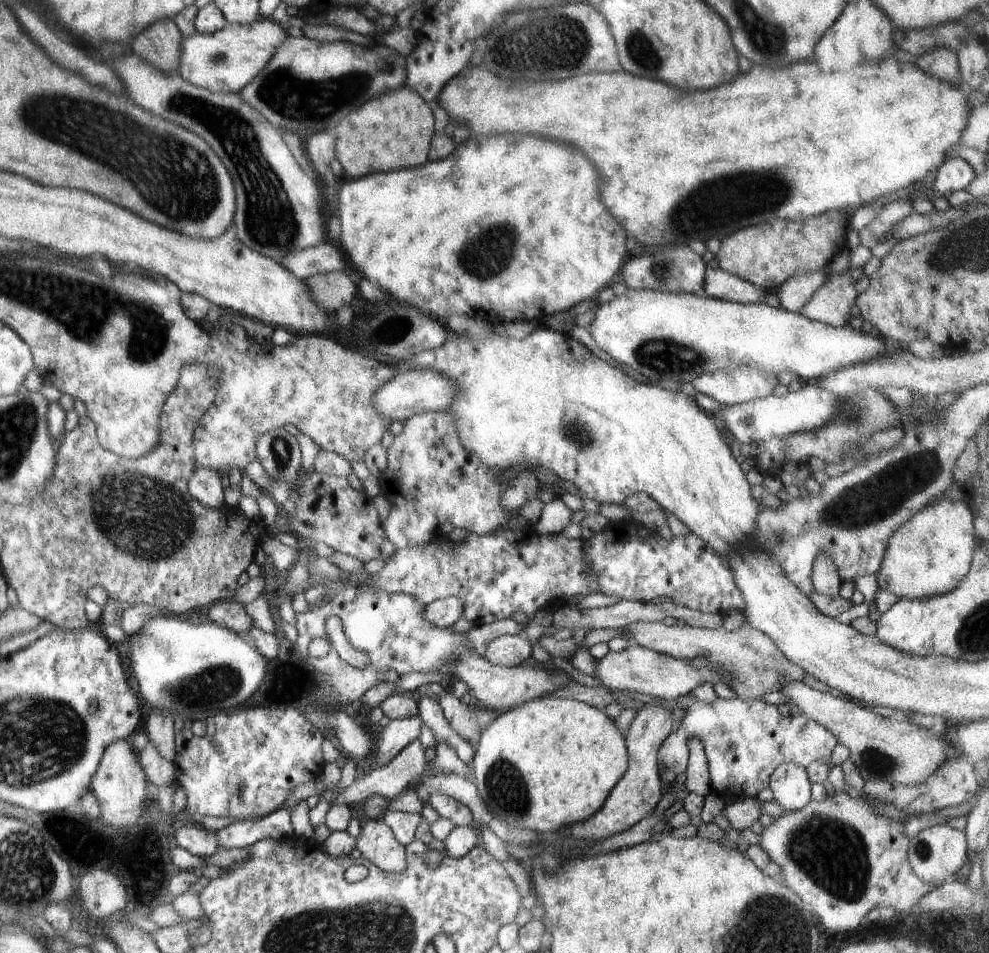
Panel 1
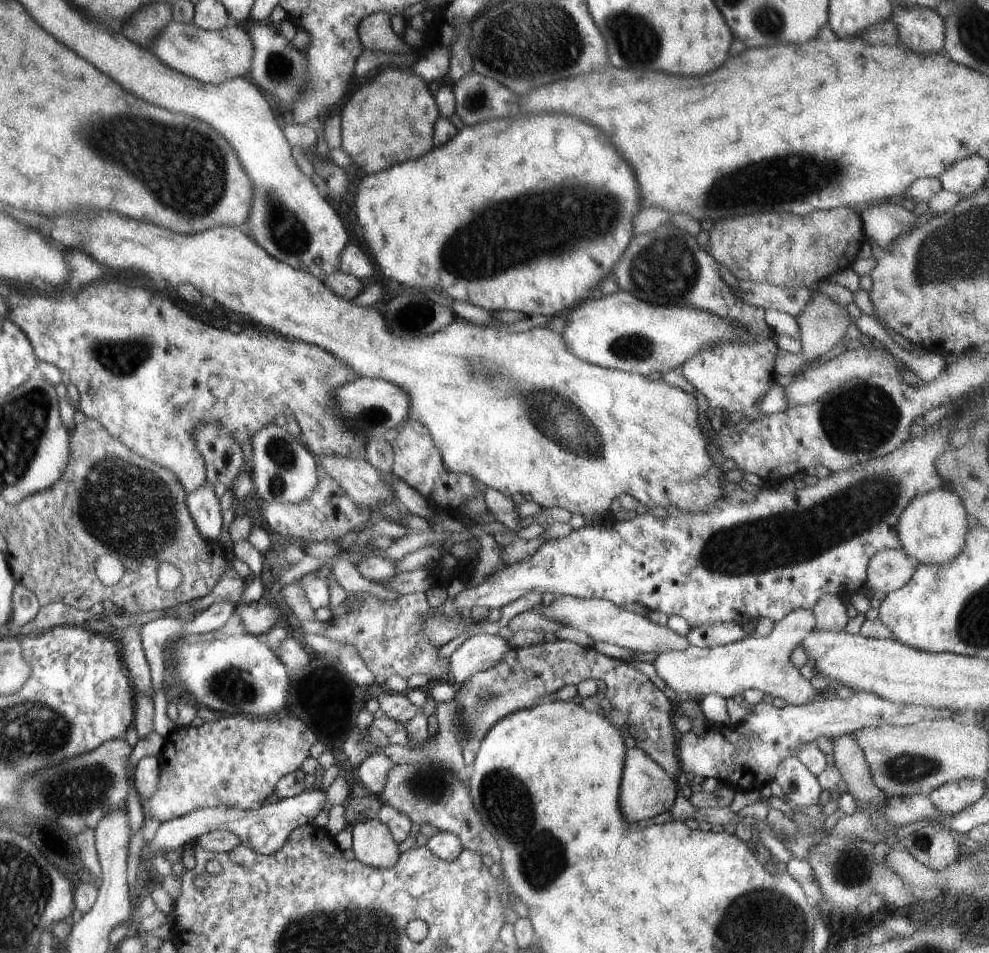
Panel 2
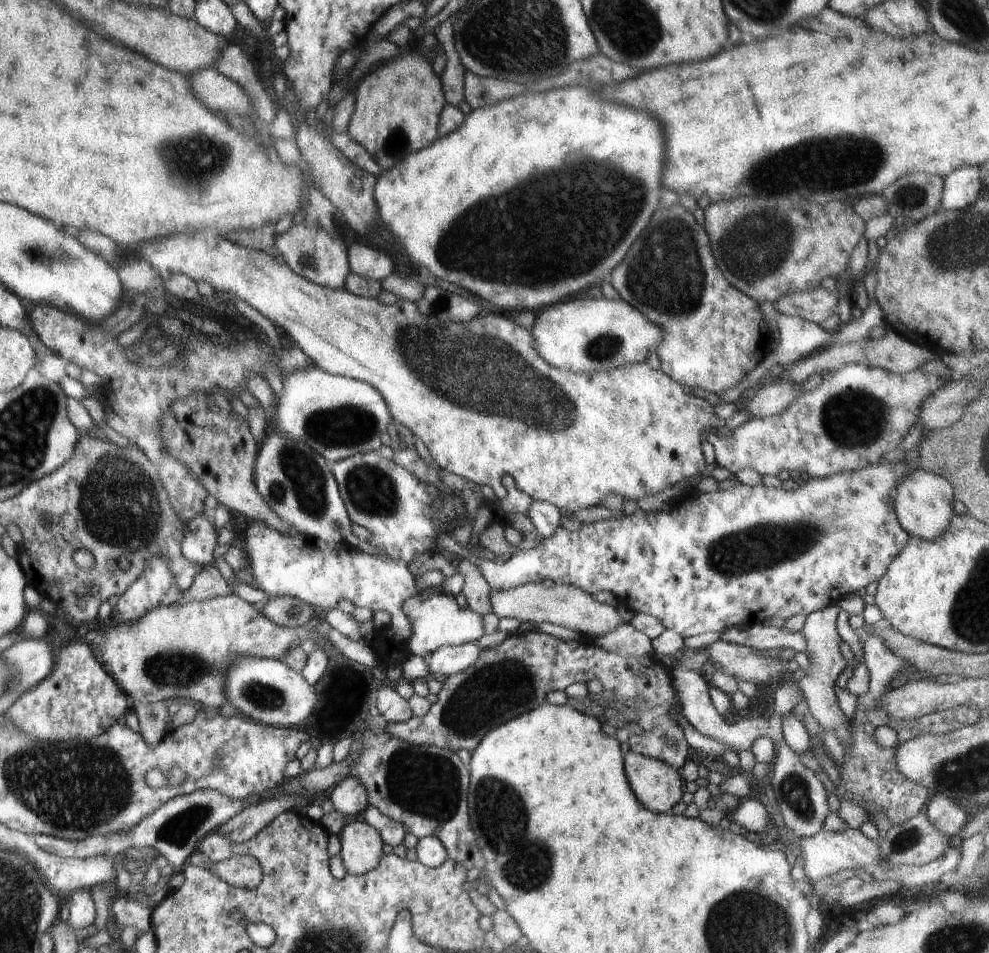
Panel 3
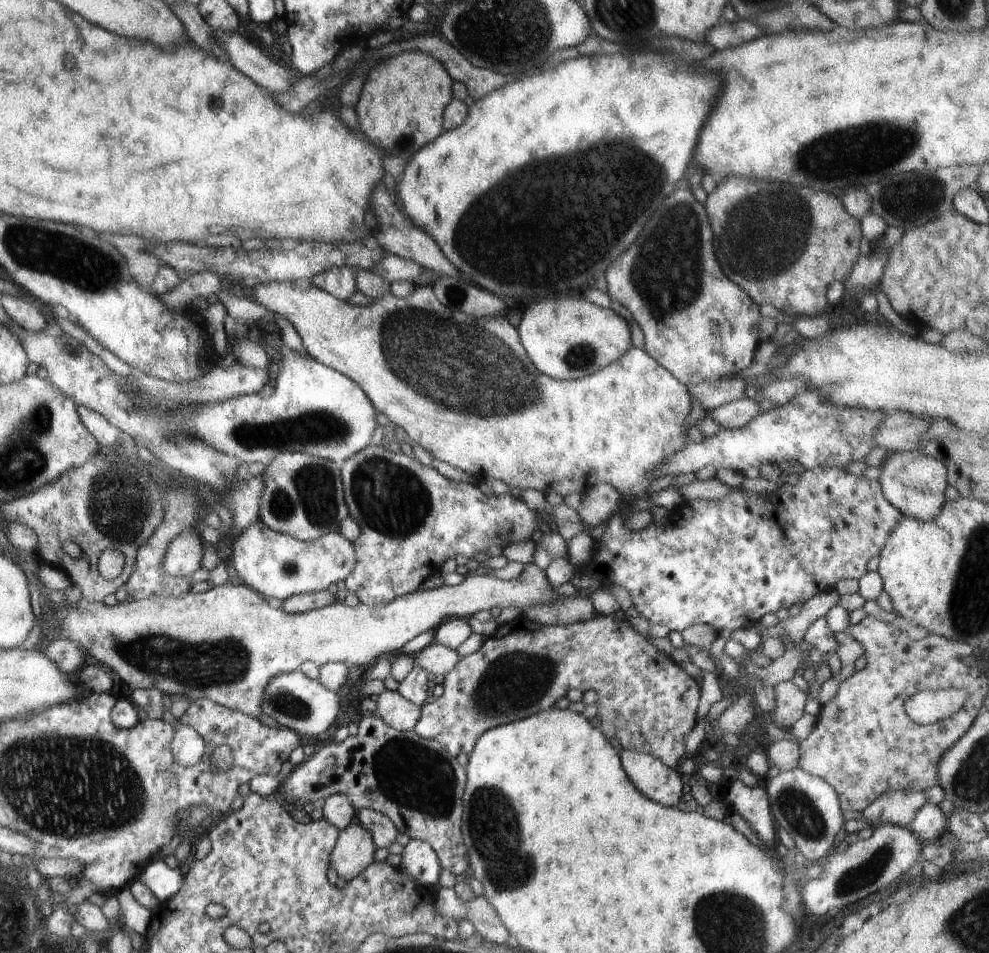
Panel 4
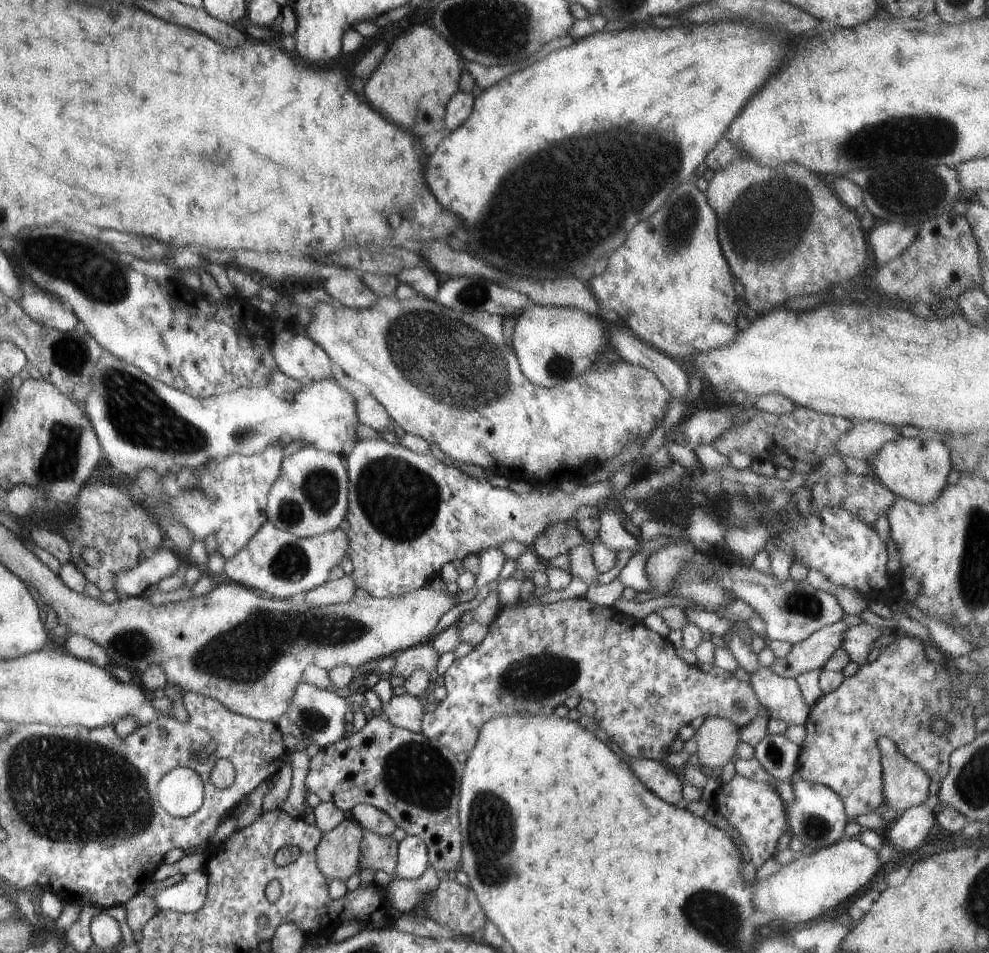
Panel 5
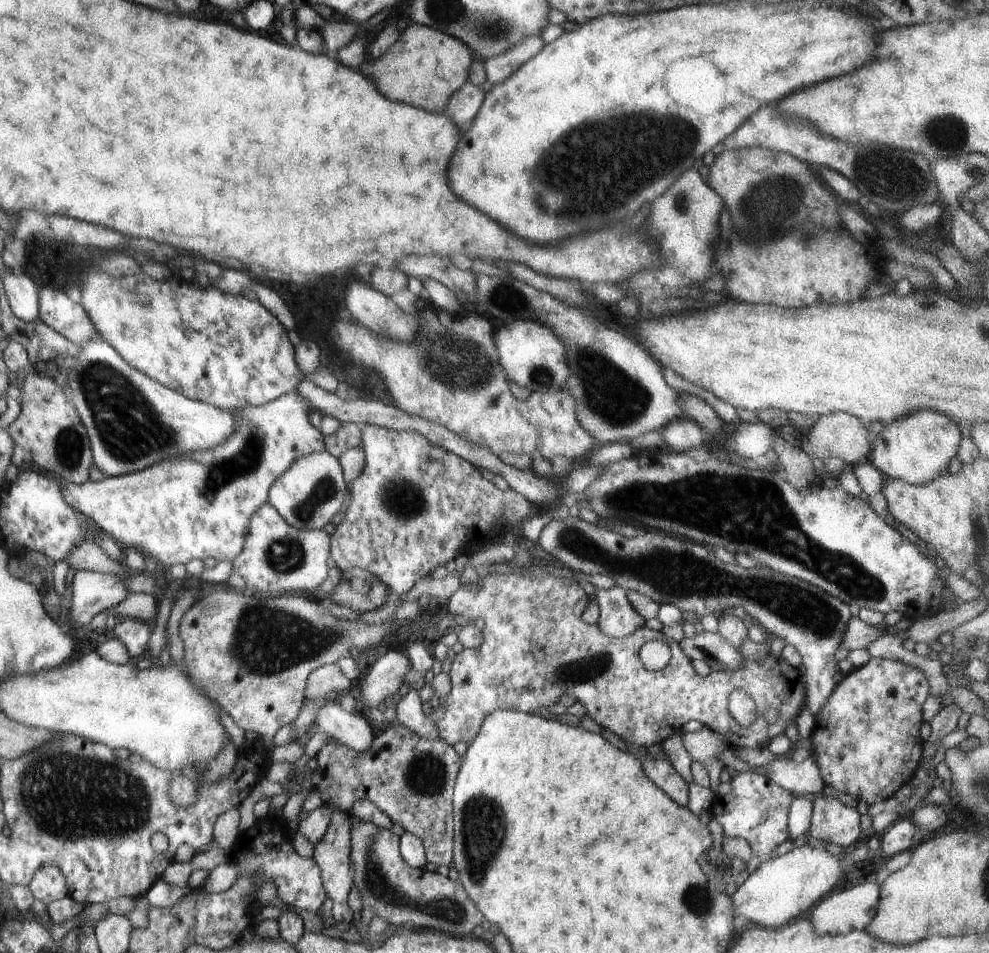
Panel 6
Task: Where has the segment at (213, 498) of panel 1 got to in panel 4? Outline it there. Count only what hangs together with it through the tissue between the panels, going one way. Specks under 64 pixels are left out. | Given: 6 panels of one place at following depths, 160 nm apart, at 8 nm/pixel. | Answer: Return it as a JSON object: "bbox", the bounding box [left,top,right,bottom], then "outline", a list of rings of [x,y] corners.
{"bbox":[162,528,205,579],"outline":[[[193,528],[184,530],[177,538],[174,538],[164,554],[162,568],[166,574],[174,578],[188,579],[200,564],[205,562],[203,557],[202,537],[196,534]]]}

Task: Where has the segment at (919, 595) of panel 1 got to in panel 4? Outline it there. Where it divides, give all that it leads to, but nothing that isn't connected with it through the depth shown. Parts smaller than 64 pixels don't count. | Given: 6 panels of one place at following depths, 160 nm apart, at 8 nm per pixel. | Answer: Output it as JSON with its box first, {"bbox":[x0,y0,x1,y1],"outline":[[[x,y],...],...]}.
{"bbox":[878,448,948,522],"outline":[[[919,448],[912,451],[890,453],[881,465],[878,484],[892,506],[896,506],[904,516],[910,516],[922,522],[930,522],[942,510],[945,504],[945,491],[948,487],[947,469],[944,462],[924,454]]]}

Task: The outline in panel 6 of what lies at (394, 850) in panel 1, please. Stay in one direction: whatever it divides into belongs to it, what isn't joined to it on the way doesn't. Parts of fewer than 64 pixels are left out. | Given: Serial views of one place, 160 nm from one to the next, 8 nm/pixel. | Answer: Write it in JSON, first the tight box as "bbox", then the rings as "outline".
{"bbox":[313,808,354,923],"outline":[[[333,808],[330,826],[328,826],[324,838],[314,846],[313,860],[319,868],[321,884],[326,895],[333,902],[332,916],[336,923],[354,921],[354,912],[348,905],[348,895],[353,887],[353,876],[350,872],[351,838],[350,822],[352,817],[348,813]]]}

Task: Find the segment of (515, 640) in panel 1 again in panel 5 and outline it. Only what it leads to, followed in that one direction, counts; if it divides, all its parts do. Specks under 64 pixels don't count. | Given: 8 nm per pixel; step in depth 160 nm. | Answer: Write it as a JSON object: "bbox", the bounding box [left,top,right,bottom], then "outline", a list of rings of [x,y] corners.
{"bbox":[387,644,440,682],"outline":[[[428,644],[402,650],[394,655],[395,665],[387,677],[400,676],[406,682],[418,668],[432,672],[432,670],[437,669],[439,656],[440,654]]]}

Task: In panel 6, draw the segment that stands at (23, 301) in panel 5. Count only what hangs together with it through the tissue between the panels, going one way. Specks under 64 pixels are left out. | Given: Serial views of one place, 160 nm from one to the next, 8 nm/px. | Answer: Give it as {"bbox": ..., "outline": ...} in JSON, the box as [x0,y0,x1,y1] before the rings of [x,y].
{"bbox":[38,286,98,346],"outline":[[[44,286],[39,289],[38,299],[43,324],[64,336],[68,342],[79,346],[98,334],[82,304],[72,302],[66,292]]]}

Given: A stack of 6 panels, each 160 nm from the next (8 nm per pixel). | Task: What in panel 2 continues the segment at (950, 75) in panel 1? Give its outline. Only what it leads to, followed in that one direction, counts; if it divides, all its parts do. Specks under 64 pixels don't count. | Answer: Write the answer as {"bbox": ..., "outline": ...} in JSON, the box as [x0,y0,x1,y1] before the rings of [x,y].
{"bbox":[890,6,945,54],"outline":[[[903,6],[903,10],[898,12],[893,8],[890,20],[895,24],[900,40],[908,50],[922,54],[943,52],[945,20],[936,11]]]}

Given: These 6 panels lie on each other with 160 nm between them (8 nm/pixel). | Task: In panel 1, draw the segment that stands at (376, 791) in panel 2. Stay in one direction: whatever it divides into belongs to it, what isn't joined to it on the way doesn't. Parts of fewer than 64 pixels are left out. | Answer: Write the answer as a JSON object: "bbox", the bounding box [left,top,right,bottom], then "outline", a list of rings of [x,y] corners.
{"bbox":[372,716,422,768],"outline":[[[419,716],[391,720],[388,726],[382,730],[378,752],[376,752],[376,757],[372,759],[374,768],[387,765],[398,756],[399,752],[402,752],[402,749],[411,745],[415,740],[419,740],[422,724]]]}

